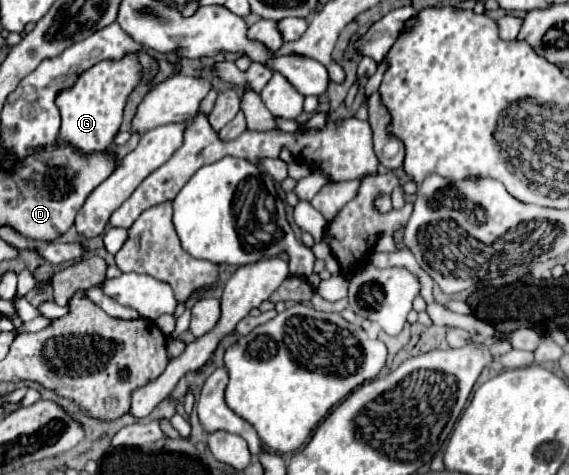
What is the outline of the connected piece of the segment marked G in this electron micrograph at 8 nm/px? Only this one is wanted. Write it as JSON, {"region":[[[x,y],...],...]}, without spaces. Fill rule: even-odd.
{"region":[[[132,54],[124,56],[118,62],[100,62],[90,70],[86,70],[72,90],[64,90],[56,98],[56,104],[62,114],[60,138],[82,154],[106,152],[120,128],[126,98],[136,88],[140,78],[142,68]]]}

